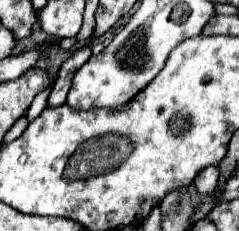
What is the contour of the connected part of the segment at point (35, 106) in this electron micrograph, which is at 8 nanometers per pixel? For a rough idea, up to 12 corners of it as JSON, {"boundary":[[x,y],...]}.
{"boundary":[[48,91],[36,95],[28,109],[34,121],[48,107]]}

